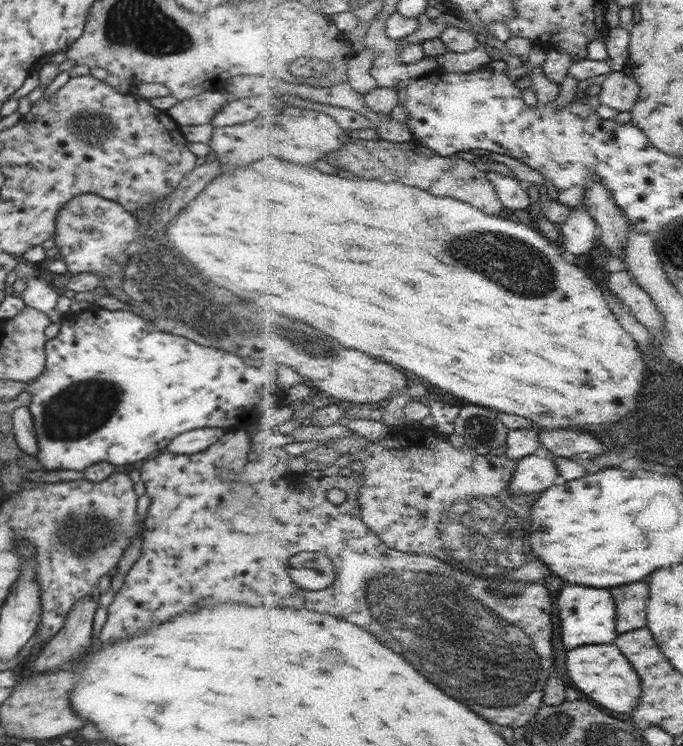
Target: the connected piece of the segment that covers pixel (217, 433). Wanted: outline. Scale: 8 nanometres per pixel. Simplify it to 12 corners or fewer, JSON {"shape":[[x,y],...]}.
{"shape":[[198,428],[176,436],[168,453],[191,455],[222,438],[223,428]]}

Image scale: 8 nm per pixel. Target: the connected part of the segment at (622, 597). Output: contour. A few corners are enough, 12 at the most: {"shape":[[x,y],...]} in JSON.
{"shape":[[650,584],[612,590],[622,634],[648,626]]}

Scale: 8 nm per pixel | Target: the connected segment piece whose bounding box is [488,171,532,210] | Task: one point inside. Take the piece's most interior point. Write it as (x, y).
(515, 197)

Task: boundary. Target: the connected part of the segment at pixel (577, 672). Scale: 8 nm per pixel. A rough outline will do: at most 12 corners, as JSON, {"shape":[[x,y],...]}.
{"shape":[[616,644],[570,652],[570,676],[600,704],[634,712],[642,678]]}

